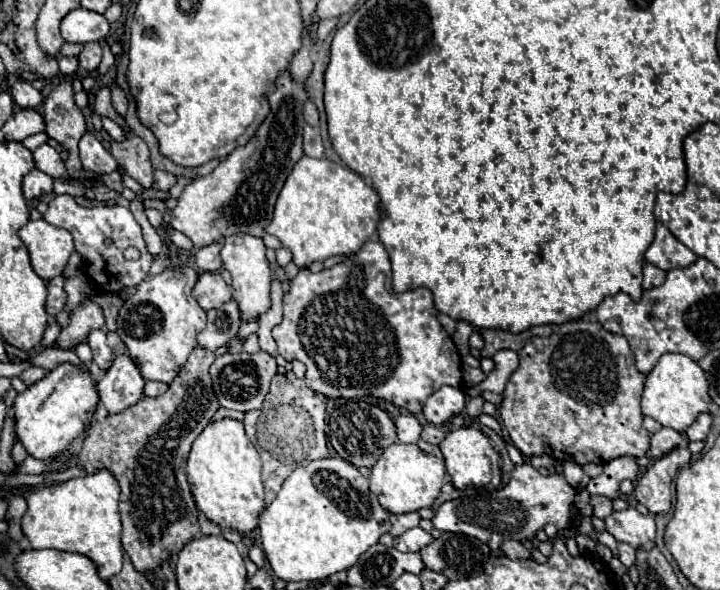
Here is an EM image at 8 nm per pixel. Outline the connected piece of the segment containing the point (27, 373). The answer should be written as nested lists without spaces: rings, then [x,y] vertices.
[[[29,367],[29,369],[25,369],[19,377],[21,377],[21,381],[29,387],[29,385],[33,385],[33,383],[37,383],[39,379],[43,379],[45,377],[45,369],[41,369],[41,367]]]

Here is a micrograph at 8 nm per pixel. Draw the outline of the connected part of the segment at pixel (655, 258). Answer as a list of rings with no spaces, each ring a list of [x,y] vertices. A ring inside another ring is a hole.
[[[657,221],[655,239],[645,251],[645,259],[651,265],[669,271],[669,269],[693,265],[697,261],[697,255],[691,249],[687,249],[681,241],[677,241],[661,221]]]

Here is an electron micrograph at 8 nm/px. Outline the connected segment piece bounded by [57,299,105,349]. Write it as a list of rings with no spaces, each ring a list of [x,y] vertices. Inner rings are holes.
[[[85,299],[71,313],[71,323],[69,323],[69,327],[65,327],[61,331],[61,335],[57,339],[57,345],[59,347],[65,347],[65,349],[71,349],[79,341],[85,341],[89,331],[103,329],[103,325],[105,325],[103,309],[97,303],[93,303],[91,299]]]

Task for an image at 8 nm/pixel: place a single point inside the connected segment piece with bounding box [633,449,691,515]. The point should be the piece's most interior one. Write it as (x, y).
(653, 490)

